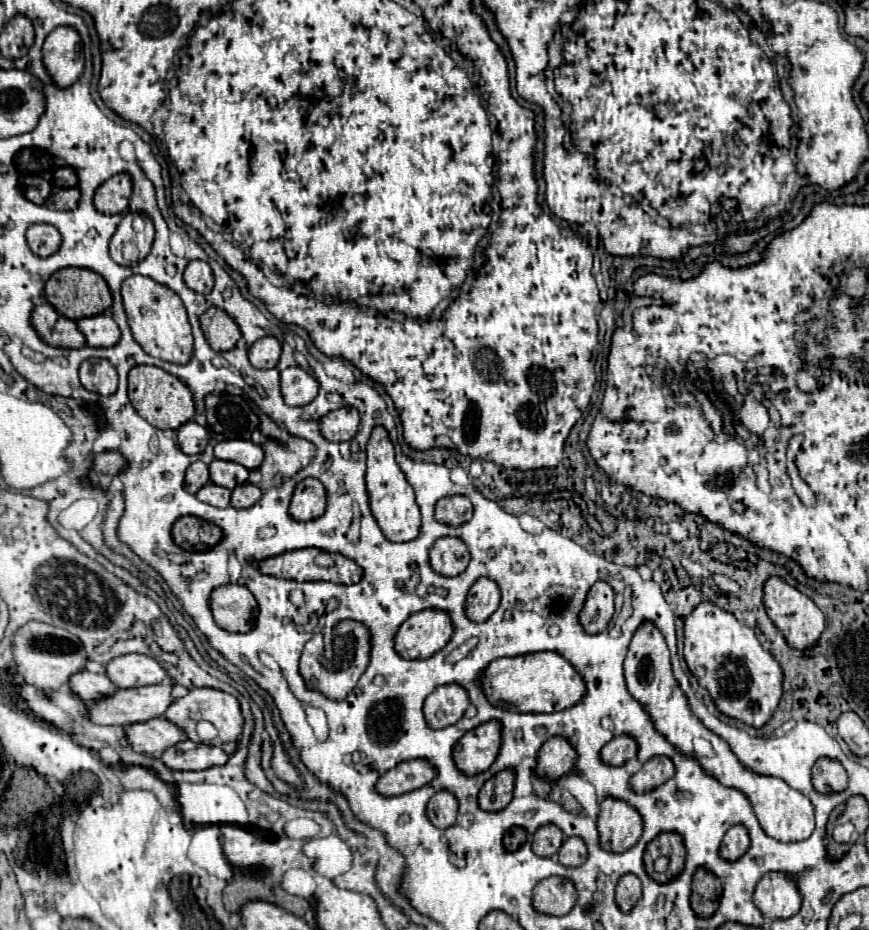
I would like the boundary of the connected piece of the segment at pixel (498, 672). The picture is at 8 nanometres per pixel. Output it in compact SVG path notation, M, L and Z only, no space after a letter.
M542 651L520 657L494 659L480 675L482 693L492 705L516 713L554 713L576 705L584 697L584 679L558 653Z

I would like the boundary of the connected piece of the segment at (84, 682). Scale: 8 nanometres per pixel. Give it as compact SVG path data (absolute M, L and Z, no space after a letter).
M80 669L70 677L68 687L72 693L76 693L82 701L96 701L116 691L112 681L104 673L90 673L88 669Z

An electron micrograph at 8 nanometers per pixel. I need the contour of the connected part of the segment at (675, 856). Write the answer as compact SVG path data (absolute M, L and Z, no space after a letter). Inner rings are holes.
M660 833L654 837L644 851L644 869L646 873L656 881L656 883L668 883L674 877L678 877L684 869L684 859L686 859L686 849L684 841L678 833ZM664 855L670 859L666 873L656 873L654 871L654 861Z

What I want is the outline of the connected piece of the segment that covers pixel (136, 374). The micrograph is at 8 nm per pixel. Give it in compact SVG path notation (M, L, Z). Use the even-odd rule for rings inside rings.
M150 365L132 367L128 373L128 397L138 415L158 429L178 429L186 421L194 419L196 413L190 389L178 377L166 373L160 367L150 367Z

